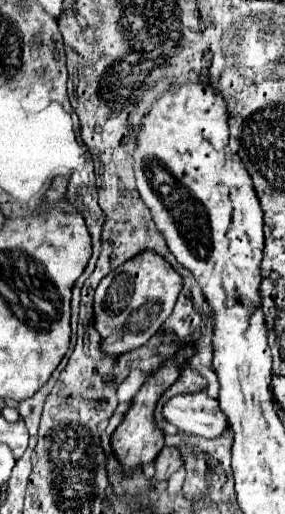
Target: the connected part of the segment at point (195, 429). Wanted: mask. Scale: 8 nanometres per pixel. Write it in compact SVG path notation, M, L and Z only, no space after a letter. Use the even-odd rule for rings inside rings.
M205 392L171 398L163 408L163 416L179 430L193 436L217 438L227 430L227 418L219 402Z

